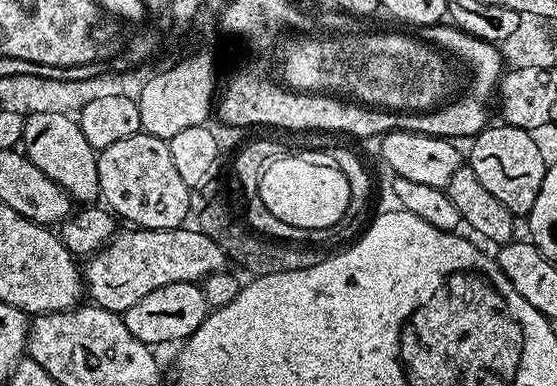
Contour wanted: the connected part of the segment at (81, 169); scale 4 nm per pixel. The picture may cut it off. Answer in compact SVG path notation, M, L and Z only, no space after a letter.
M34 113L24 121L22 151L46 178L58 182L80 206L92 206L101 199L98 182L97 149L86 142L79 123L66 113Z

